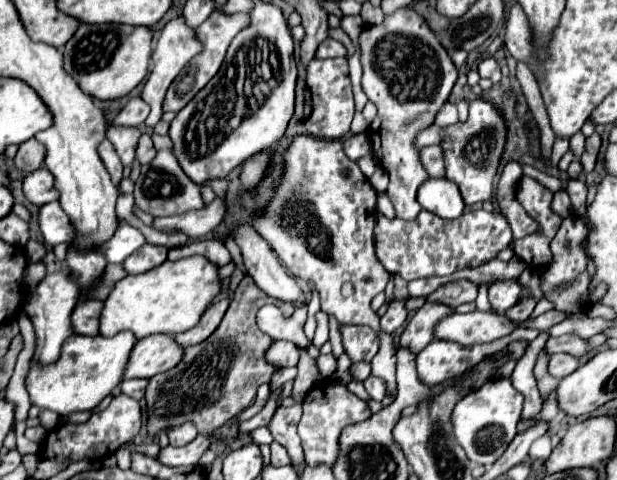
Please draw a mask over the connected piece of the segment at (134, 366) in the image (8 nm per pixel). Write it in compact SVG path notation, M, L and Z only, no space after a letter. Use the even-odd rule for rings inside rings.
M153 334L137 342L131 352L125 378L153 378L177 366L183 358L181 346L169 334Z

